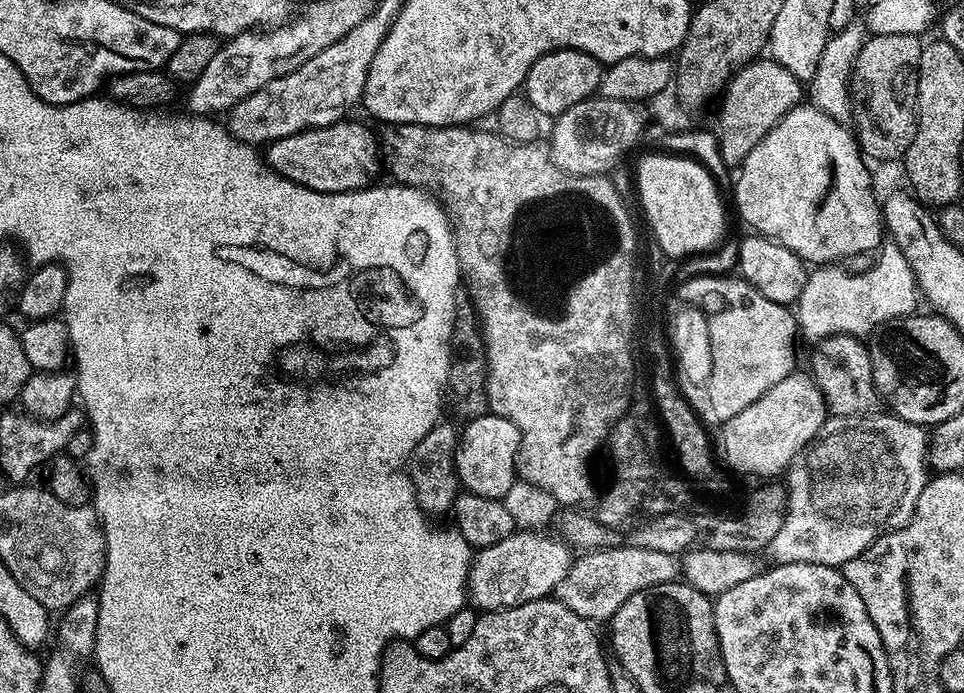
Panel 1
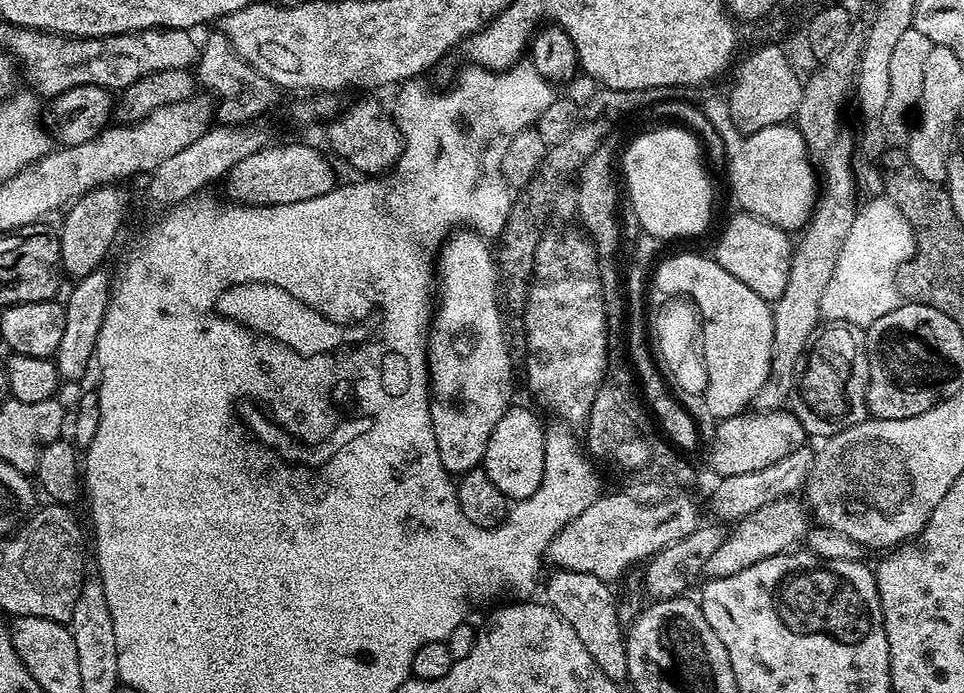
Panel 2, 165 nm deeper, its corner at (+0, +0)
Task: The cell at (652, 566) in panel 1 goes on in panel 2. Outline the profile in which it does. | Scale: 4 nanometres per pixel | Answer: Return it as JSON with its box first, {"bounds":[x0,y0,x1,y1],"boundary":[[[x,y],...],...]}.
{"bounds":[703,498,809,578],"boundary":[[[789,498],[770,502],[769,505],[754,510],[749,516],[740,520],[732,528],[736,529],[733,532],[731,529],[725,535],[722,546],[718,546],[718,550],[714,550],[710,558],[706,558],[703,575],[708,578],[724,578],[730,574],[738,574],[738,570],[746,570],[746,566],[754,566],[754,562],[762,562],[771,556],[787,553],[791,549],[788,548],[791,544],[799,545],[805,539],[809,527],[809,513],[799,499]]]}

